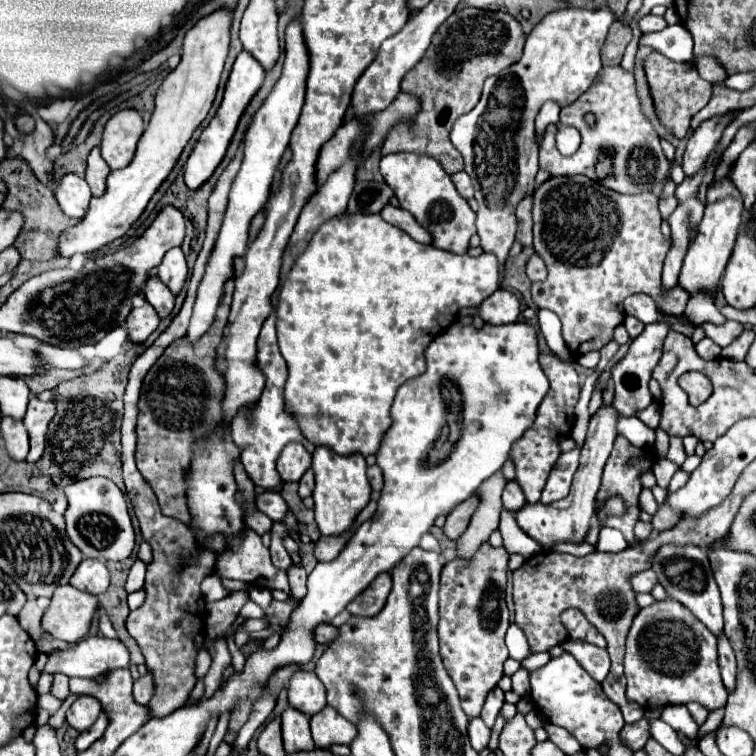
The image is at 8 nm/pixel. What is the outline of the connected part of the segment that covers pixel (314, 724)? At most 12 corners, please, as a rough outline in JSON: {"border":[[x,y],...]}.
{"border":[[330,706],[310,718],[316,748],[348,746],[358,728]]}

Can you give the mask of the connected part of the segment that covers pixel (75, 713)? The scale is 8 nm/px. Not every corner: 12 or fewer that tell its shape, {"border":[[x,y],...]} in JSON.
{"border":[[80,696],[66,714],[74,730],[84,732],[102,712],[100,700]]}

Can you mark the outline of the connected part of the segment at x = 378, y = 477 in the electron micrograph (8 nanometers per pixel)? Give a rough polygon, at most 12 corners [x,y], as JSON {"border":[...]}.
{"border":[[368,468],[368,480],[374,492],[382,490],[382,470]]}

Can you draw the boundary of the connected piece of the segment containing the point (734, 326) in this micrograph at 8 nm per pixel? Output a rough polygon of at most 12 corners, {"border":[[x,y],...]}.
{"border":[[728,320],[722,326],[712,322],[692,324],[702,328],[718,346],[728,346],[736,340],[744,326]]}

